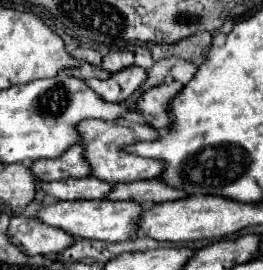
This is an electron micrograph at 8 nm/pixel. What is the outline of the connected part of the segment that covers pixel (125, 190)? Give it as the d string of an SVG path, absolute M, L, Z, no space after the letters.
M162 178L140 180L132 184L116 184L108 194L110 200L136 200L140 204L160 204L168 200L184 198L184 190L176 190Z

